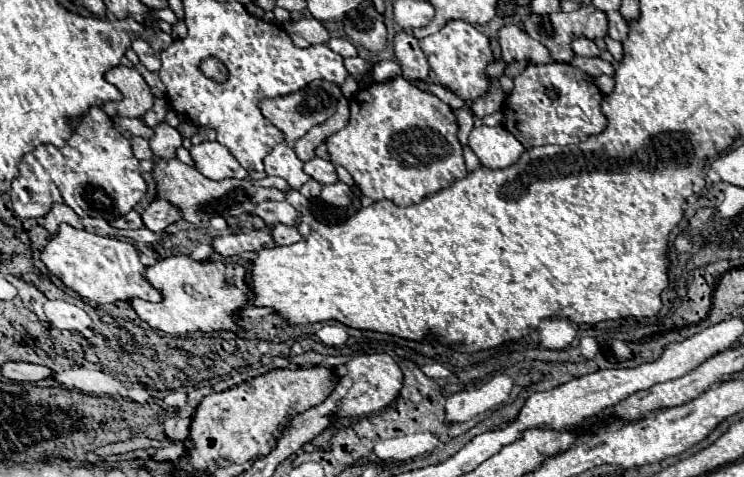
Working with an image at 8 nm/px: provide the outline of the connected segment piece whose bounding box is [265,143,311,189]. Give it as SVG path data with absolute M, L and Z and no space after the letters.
M287 143L277 145L265 157L265 171L267 175L283 177L293 189L299 189L303 183L307 183L307 179L311 179L303 171L303 161L295 155L295 151Z

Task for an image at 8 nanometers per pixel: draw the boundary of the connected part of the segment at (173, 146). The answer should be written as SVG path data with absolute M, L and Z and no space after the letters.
M159 123L155 127L155 135L149 139L149 147L159 159L173 159L175 151L181 147L183 137L177 129L169 127L167 123Z

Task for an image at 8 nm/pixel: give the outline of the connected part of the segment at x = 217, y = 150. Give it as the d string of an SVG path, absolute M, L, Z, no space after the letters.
M203 141L193 145L191 157L195 167L209 179L245 179L247 171L239 165L239 161L229 153L229 149L217 141Z

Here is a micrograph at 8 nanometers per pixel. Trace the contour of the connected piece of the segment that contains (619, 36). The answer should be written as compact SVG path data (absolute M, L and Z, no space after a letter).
M609 11L609 37L615 41L625 41L629 35L629 27L617 11Z

